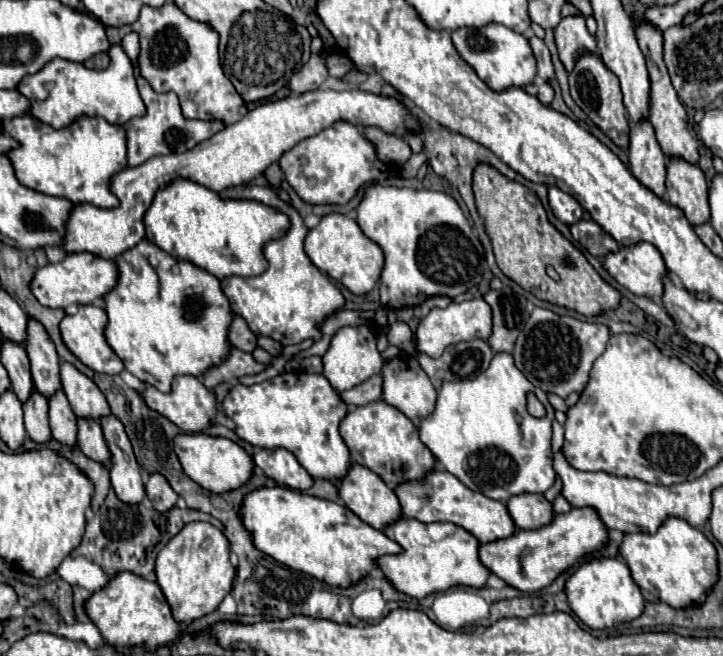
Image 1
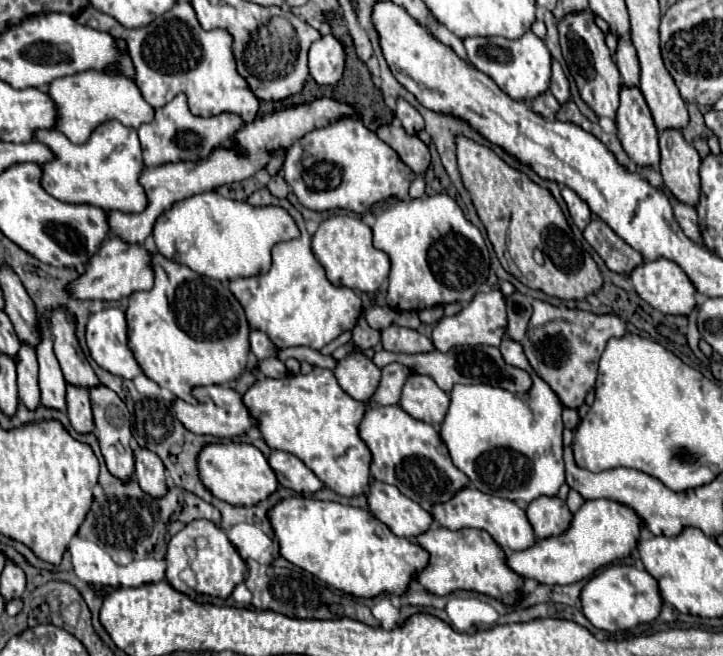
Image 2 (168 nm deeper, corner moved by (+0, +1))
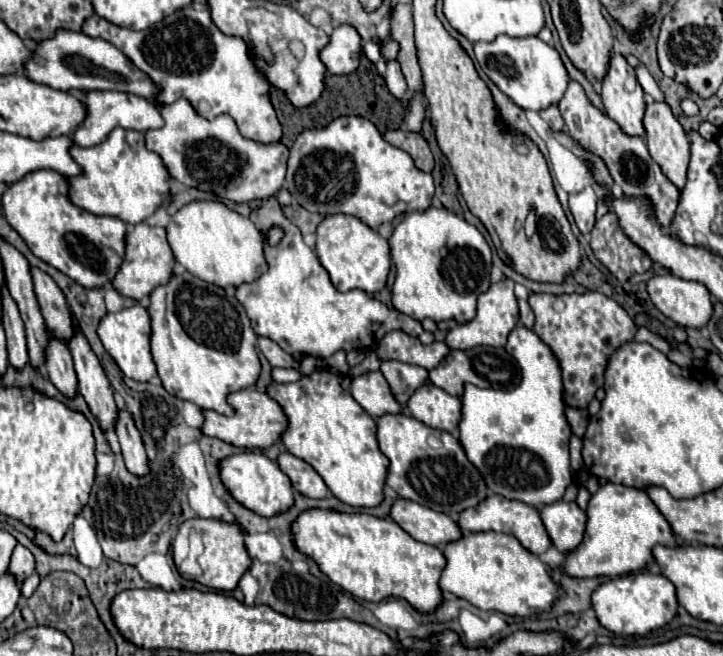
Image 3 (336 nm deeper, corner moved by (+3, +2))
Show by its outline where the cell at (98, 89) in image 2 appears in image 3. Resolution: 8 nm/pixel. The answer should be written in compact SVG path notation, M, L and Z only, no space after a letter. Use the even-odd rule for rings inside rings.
M92 91L92 93L84 93L82 101L84 101L84 107L86 107L86 119L72 133L72 141L78 147L94 147L94 145L102 143L114 127L124 127L124 129L134 129L134 131L148 131L148 129L158 129L158 127L164 125L158 105L154 105L148 99L144 99L140 95L134 95L134 93Z

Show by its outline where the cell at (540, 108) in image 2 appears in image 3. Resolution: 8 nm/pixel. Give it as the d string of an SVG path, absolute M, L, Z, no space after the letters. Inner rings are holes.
M550 105L548 109L540 111L540 117L552 127L552 129L562 129L564 127L564 119L560 117L560 111L556 105Z

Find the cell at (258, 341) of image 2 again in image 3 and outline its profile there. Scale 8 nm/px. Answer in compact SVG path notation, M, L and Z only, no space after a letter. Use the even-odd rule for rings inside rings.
M260 337L258 339L258 349L262 351L262 355L268 359L268 363L272 367L298 367L298 361L288 355L286 351L282 351L272 339L266 339L266 337Z

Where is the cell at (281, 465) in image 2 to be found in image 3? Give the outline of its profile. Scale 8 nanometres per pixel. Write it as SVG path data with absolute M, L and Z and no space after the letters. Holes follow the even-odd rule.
M282 451L278 457L278 465L290 477L294 491L298 491L306 497L312 497L312 499L326 497L326 493L328 493L326 483L306 461L294 457L288 451Z

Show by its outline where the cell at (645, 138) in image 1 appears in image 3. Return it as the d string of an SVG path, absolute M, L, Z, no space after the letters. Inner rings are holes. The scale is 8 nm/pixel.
M612 55L608 75L602 81L600 97L606 115L614 119L628 135L644 139L644 91L636 79L634 67L622 55Z

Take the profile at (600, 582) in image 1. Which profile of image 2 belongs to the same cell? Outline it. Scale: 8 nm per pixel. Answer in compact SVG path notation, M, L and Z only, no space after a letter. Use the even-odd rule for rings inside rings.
M613 564L601 570L585 584L581 592L581 604L583 604L583 614L591 620L595 628L605 632L617 632L653 622L661 614L663 598L659 594L657 580L647 570Z

